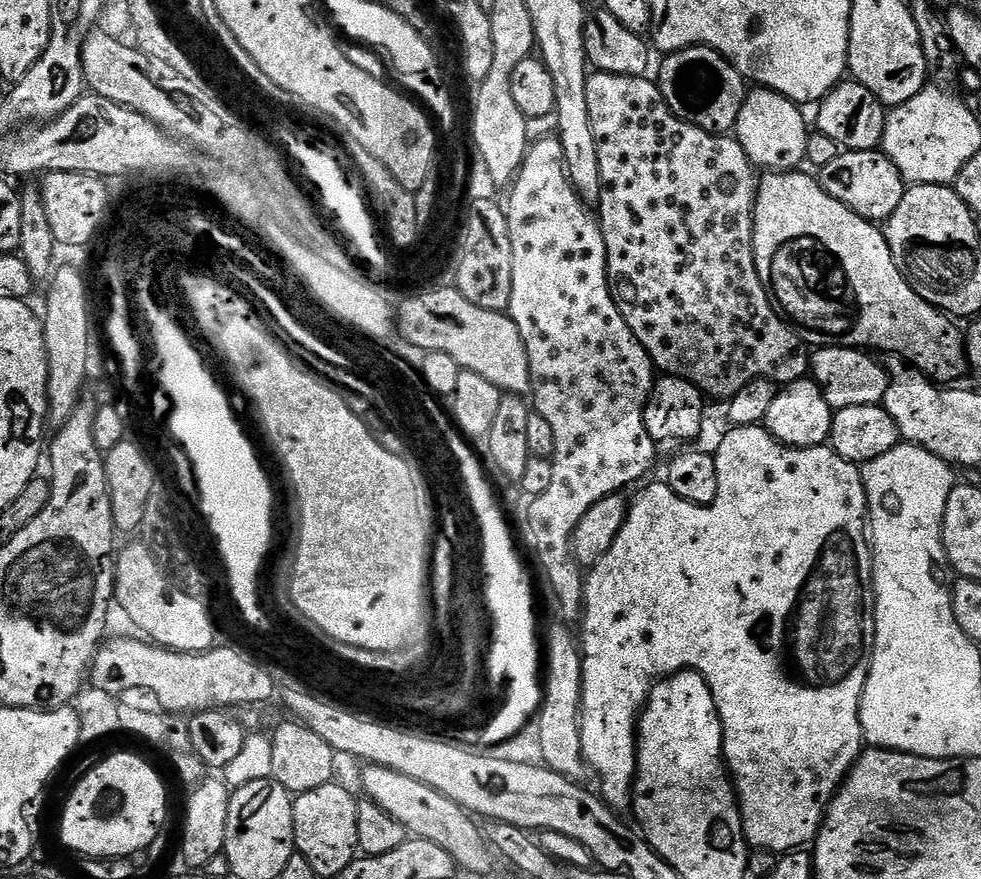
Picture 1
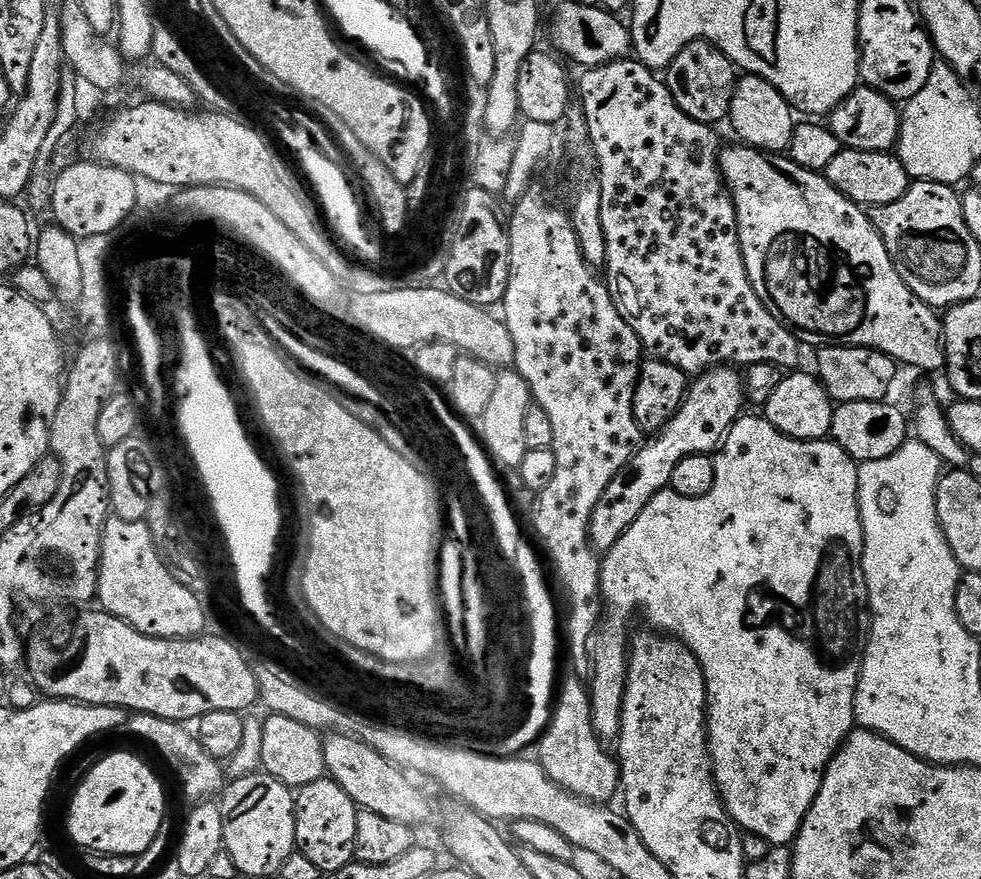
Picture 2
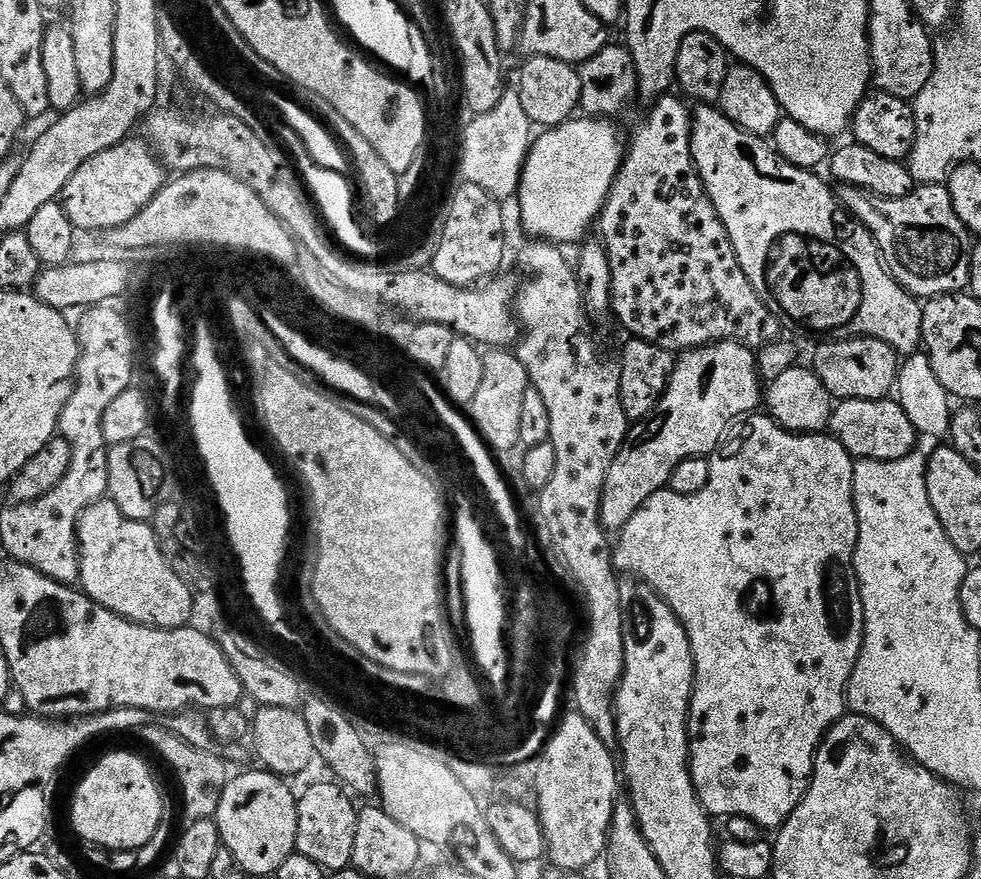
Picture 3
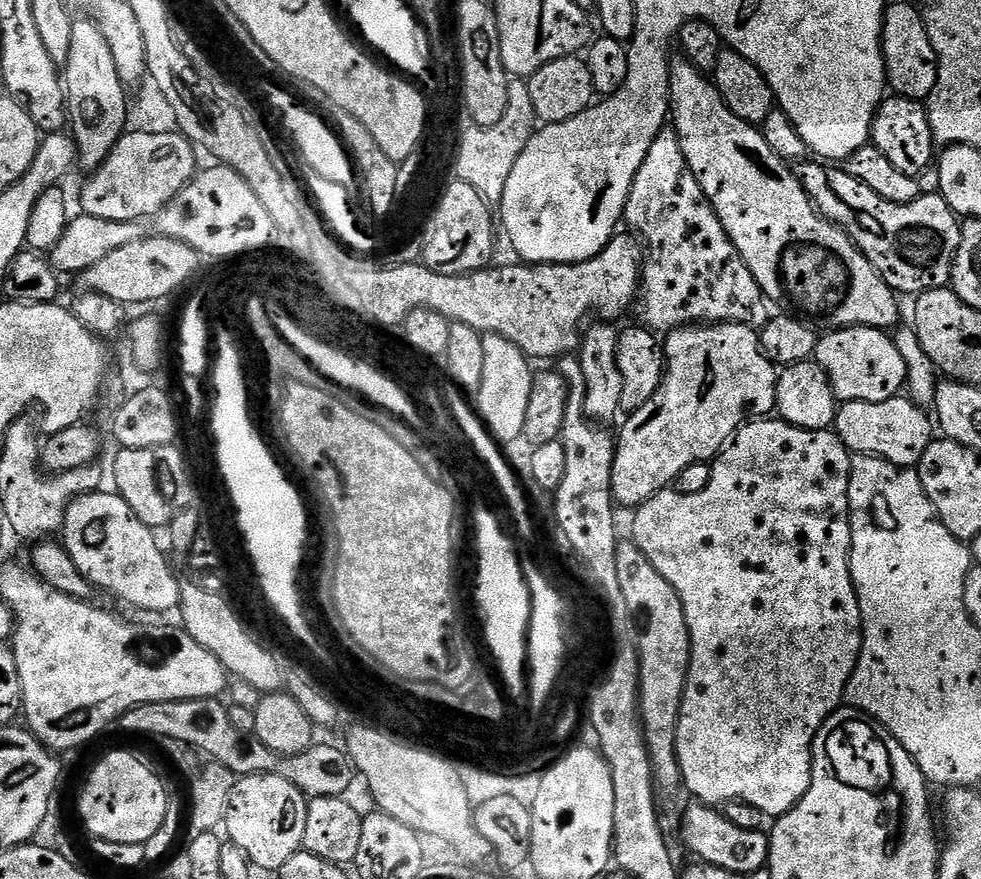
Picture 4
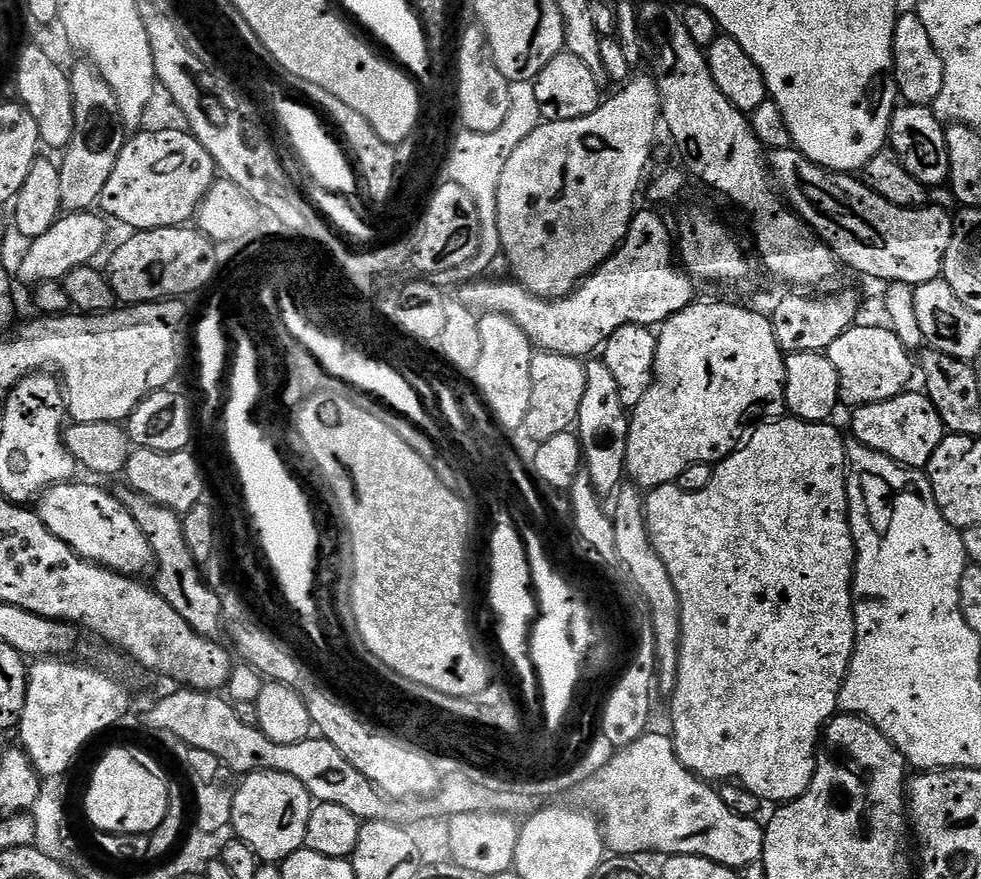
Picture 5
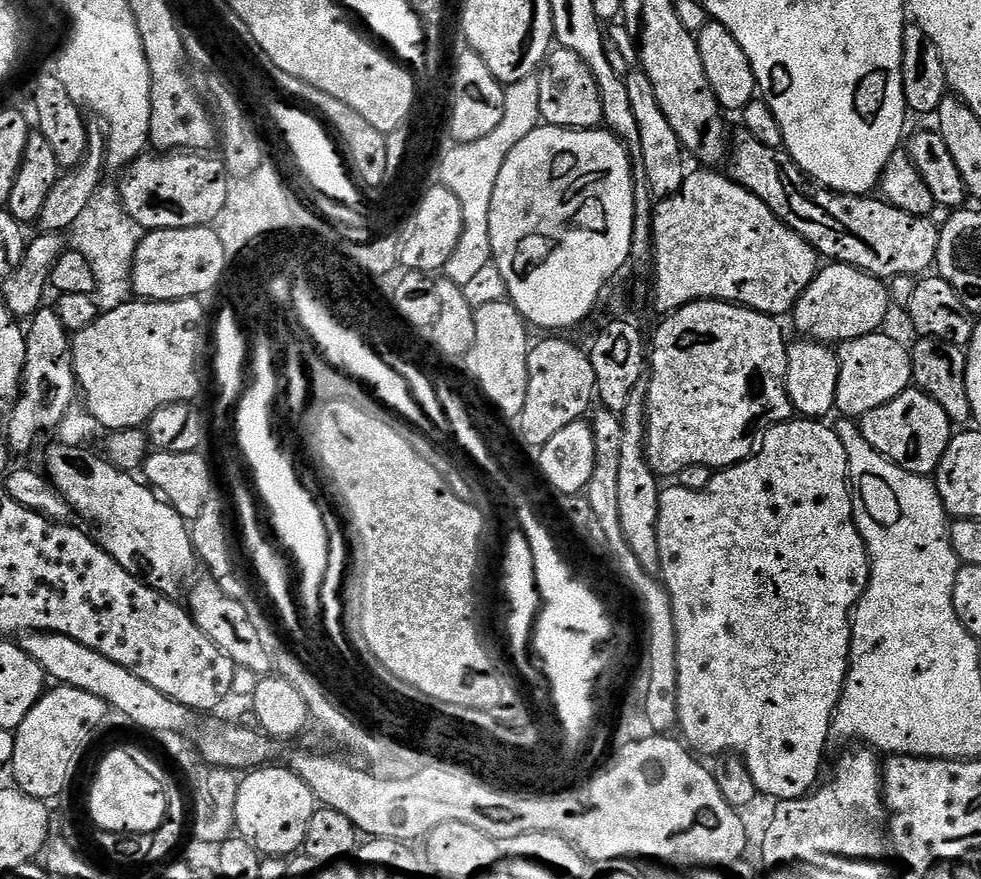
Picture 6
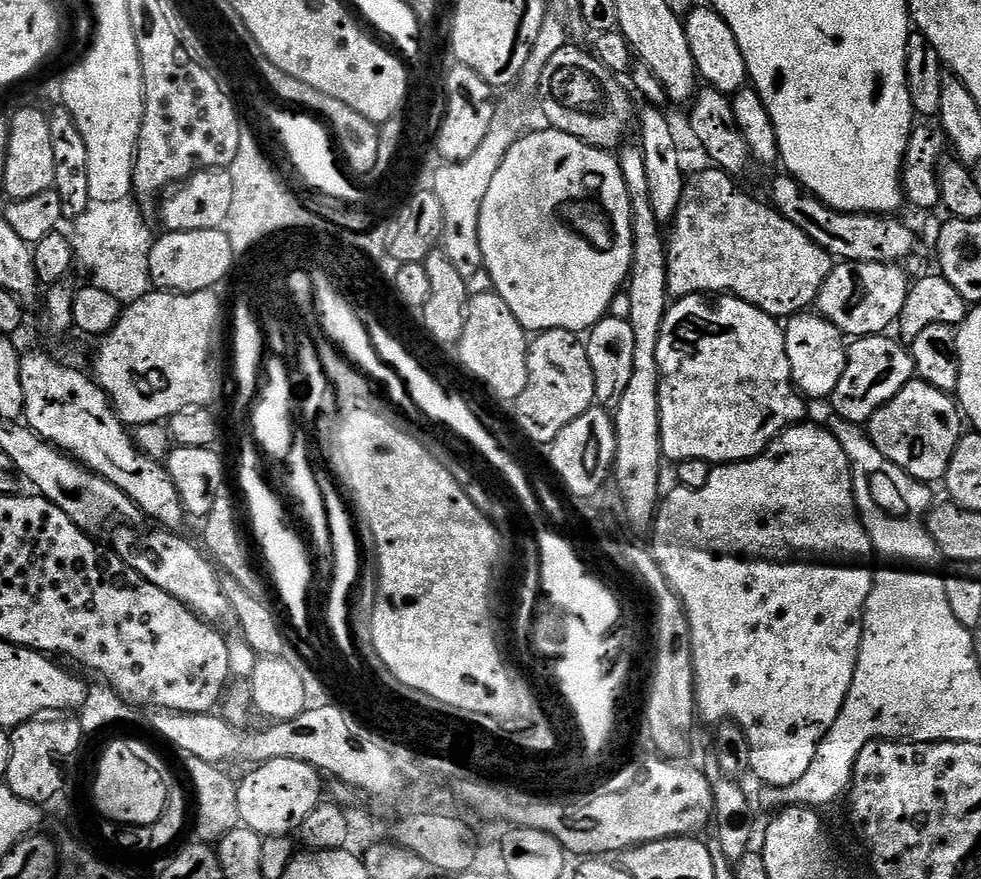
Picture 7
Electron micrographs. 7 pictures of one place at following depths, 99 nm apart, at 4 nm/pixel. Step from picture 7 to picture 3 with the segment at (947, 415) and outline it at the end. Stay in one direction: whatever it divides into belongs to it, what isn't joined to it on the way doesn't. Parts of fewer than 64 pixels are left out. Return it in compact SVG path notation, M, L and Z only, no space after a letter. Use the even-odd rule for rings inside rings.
M895 399L883 400L842 400L833 407L832 422L830 425L831 435L840 441L840 445L846 449L853 458L862 460L897 460L908 456L917 447L918 433L906 411Z

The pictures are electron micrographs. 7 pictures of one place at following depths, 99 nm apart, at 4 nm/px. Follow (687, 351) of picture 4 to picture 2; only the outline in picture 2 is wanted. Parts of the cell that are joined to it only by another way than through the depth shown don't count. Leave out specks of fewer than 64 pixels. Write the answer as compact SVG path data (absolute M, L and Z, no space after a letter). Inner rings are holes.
M735 367L709 368L695 377L689 383L688 392L674 418L666 422L661 432L655 433L639 445L638 450L632 453L630 463L615 476L610 486L606 486L606 494L598 498L598 506L594 506L594 514L588 527L592 549L597 554L612 549L618 538L622 538L622 534L626 534L626 530L634 526L634 518L638 518L638 514L646 510L648 503L659 492L665 491L671 485L674 466L678 466L678 462L682 462L682 458L687 456L715 453L731 430L733 422L740 419L745 408L744 381Z

